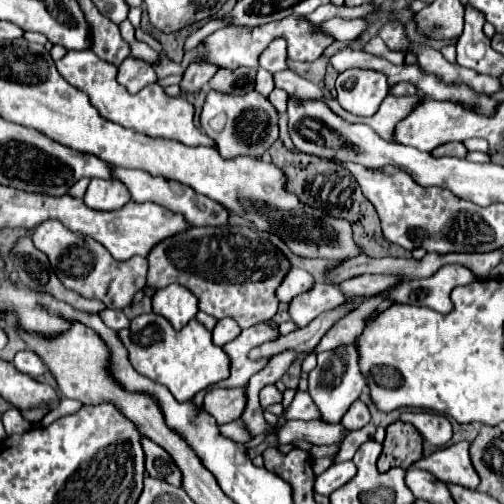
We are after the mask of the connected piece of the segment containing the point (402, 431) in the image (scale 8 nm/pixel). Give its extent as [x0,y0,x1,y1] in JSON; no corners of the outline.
[378,421,422,473]

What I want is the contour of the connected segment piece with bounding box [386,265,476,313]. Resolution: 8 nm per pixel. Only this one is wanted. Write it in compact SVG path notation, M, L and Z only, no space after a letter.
M462 265L440 267L434 275L426 279L410 279L392 287L386 295L386 301L424 305L440 313L450 311L450 293L454 287L474 283L474 273Z

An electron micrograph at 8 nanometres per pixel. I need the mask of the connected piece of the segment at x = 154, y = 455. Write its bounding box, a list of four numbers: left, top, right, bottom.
[142,437,182,487]

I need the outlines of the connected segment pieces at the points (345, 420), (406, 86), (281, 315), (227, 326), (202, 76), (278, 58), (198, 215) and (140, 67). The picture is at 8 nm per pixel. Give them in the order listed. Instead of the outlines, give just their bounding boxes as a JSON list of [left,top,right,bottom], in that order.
[[342,401,370,429],[389,82,416,96],[270,267,314,323],[212,319,242,345],[180,63,218,95],[260,39,288,73],[112,167,228,227],[118,57,156,93]]

